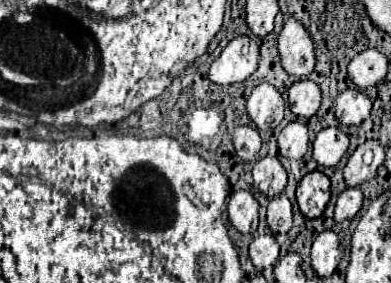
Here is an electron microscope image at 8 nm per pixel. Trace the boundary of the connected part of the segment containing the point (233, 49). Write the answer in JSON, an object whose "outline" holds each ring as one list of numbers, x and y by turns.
{"outline":[[239,35,221,51,209,67,209,81,217,85,231,85,245,81,259,63,259,47,253,39]]}

